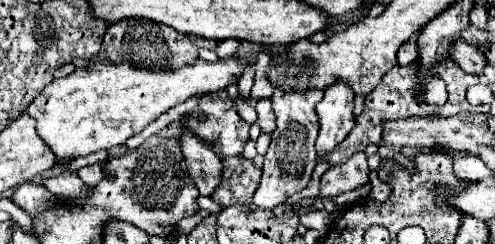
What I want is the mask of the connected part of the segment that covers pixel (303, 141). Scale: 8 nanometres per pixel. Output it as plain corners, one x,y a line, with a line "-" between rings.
276,91
272,93
272,107
276,113
276,129
272,131
272,143
264,159
262,179
252,197
252,203
262,209
272,209
284,203
290,195
302,191
316,165
316,135
318,115
314,105
322,99
324,91

